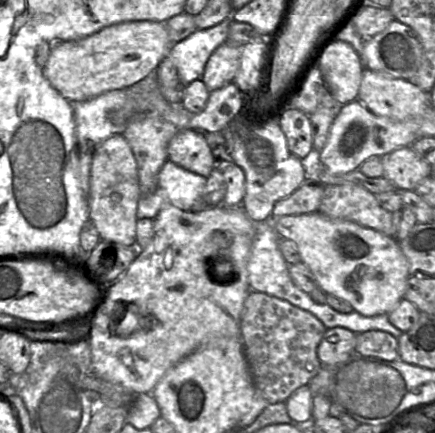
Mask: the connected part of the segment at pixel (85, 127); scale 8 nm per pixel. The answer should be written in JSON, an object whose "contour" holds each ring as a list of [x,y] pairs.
{"contour":[[[127,88],[116,89],[102,93],[96,97],[90,98],[85,101],[72,103],[76,137],[77,137],[77,150],[79,158],[79,181],[80,186],[85,192],[89,202],[89,188],[91,177],[91,164],[95,149],[106,139],[116,134],[123,134],[126,129],[126,125],[117,125],[113,123],[109,118],[109,113],[115,109],[120,108],[126,100]]]}

